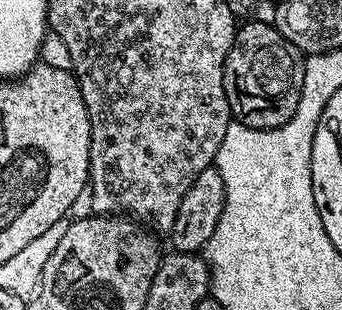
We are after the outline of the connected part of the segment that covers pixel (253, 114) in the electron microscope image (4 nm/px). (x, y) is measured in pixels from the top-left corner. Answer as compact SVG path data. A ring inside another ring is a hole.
M256 19L240 23L223 67L223 85L232 117L238 123L250 128L280 128L282 124L289 122L289 118L293 118L297 110L298 98L302 90L304 59L304 53L285 39L274 24L263 24Z

